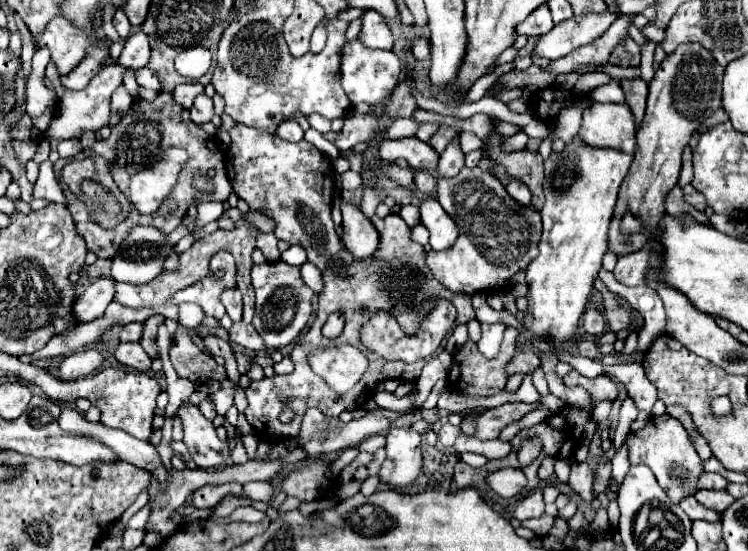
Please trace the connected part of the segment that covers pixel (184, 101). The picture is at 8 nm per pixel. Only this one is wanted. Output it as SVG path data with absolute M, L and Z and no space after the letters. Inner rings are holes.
M184 82L184 84L178 84L178 86L174 88L172 96L174 96L174 100L176 100L180 106L190 108L192 102L194 102L194 98L196 98L198 94L202 94L202 92L204 92L204 86L202 86L202 84L198 84L198 82Z

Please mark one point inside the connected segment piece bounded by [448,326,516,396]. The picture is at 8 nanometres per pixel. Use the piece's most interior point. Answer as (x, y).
(471, 374)

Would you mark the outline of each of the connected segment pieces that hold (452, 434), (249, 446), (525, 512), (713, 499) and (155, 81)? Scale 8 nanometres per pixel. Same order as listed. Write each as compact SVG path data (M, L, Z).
M444 424L444 426L438 430L438 444L440 444L440 446L444 446L444 448L452 446L452 444L454 444L454 440L456 440L456 436L458 436L458 432L460 432L460 428L458 428L458 426Z
M252 432L252 433L243 435L244 448L250 460L254 459L258 445L259 445L258 439L257 439L258 437L252 434L255 434L255 433Z
M536 490L532 494L528 494L514 510L514 516L522 522L522 520L530 520L530 518L538 518L544 514L544 500L542 500L542 492Z
M698 490L696 494L696 500L700 502L700 504L704 504L706 508L712 508L712 510L716 510L716 512L722 512L728 504L732 504L732 496L728 494L728 492L724 492L724 490Z
M142 68L142 70L136 74L136 80L138 80L140 86L144 86L144 88L152 88L152 90L160 90L160 86L162 86L158 74L152 72L152 70L148 70L148 68Z

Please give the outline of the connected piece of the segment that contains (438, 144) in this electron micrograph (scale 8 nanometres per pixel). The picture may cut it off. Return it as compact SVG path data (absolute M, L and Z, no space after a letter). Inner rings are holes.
M440 126L440 130L428 140L428 144L430 144L438 154L442 154L444 148L448 146L448 142L450 142L450 138L452 138L454 134L460 134L460 132L454 130L454 128L448 128L448 126Z

